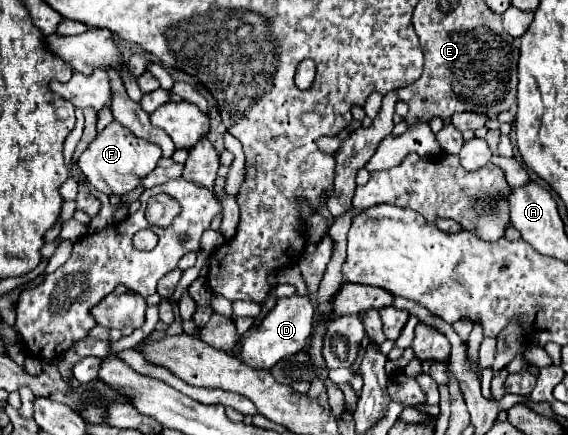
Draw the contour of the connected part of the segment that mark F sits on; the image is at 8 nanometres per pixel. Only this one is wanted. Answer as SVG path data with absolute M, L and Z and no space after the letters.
M112 120L104 132L100 132L96 136L96 140L82 152L78 164L80 164L80 170L84 174L84 178L102 194L110 196L110 194L116 194L116 196L124 196L128 194L130 190L134 190L142 178L146 178L158 164L162 156L162 150L144 140L144 138L138 138L134 136L128 128L124 128L120 122Z

